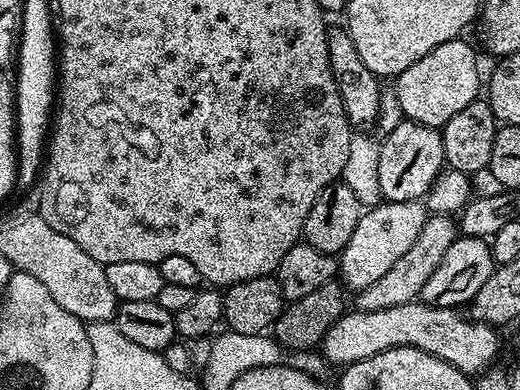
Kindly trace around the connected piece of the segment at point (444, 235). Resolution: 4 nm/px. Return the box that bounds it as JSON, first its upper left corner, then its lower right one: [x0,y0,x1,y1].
[355,214,458,310]

